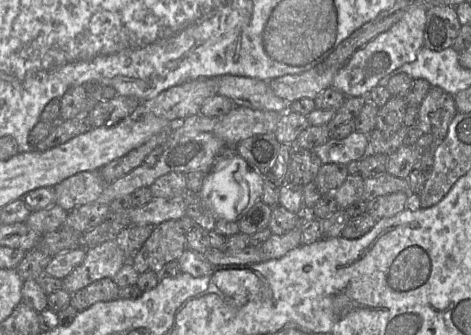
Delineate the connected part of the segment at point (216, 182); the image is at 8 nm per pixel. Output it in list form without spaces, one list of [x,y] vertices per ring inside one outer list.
[[[237,155],[221,170],[208,172],[198,195],[217,219],[236,222],[247,209],[261,200],[263,184],[264,175]]]

